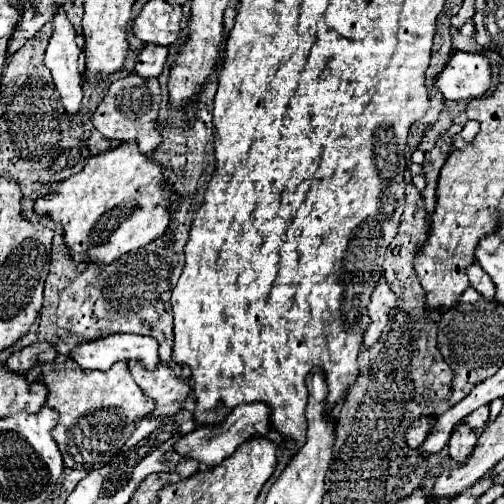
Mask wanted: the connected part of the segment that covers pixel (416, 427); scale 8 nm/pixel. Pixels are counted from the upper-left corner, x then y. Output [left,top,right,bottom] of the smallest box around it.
[406,416,436,448]

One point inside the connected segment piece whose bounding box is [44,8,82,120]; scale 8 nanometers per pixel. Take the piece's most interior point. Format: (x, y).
(62, 54)

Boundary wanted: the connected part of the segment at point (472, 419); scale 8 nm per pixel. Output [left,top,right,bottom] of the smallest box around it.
[464,406,488,430]

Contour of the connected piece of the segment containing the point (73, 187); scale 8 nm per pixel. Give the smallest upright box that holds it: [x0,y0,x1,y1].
[34,142,180,264]

